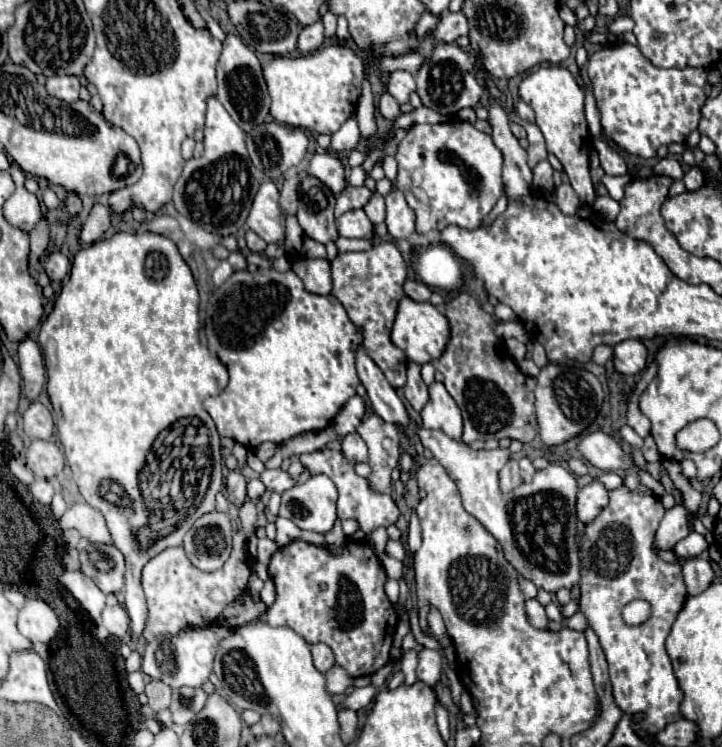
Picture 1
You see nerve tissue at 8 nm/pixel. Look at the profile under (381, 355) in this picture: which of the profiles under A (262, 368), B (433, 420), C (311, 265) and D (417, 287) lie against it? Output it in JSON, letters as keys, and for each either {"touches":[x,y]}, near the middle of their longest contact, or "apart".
{"A":{"touches":[348,316]},"B":"apart","C":{"touches":[331,277]},"D":{"touches":[403,285]}}

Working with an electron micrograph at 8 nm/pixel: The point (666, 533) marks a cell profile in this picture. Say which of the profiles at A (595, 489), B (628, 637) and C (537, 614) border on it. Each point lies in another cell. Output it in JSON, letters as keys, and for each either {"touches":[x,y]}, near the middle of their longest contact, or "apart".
{"A":"apart","B":{"touches":[655,533]},"C":"apart"}

